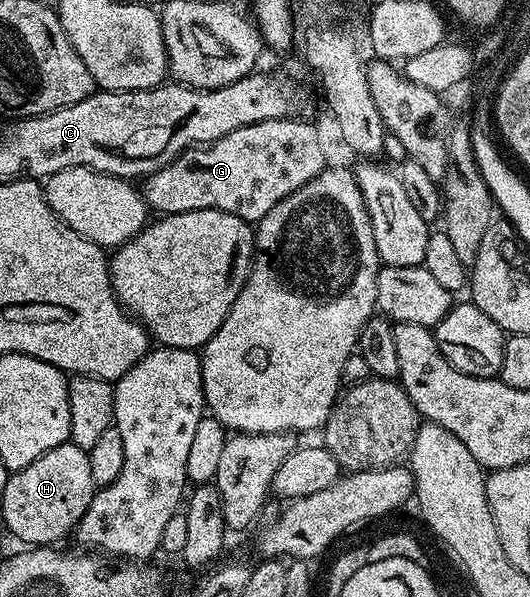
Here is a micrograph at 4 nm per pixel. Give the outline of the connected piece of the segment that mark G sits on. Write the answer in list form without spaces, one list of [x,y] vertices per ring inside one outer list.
[[[304,119],[238,127],[238,131],[222,135],[222,139],[184,150],[169,165],[143,178],[144,202],[160,215],[217,209],[241,221],[259,223],[278,202],[313,181],[326,168],[319,131],[300,120]]]

